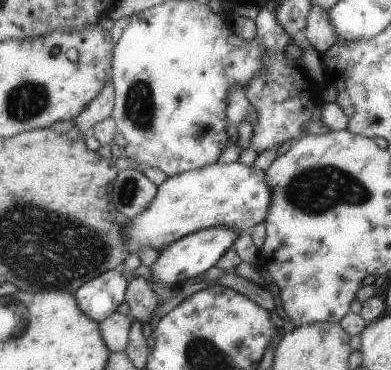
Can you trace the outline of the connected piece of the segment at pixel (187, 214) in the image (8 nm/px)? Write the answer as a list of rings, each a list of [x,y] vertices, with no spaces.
[[[236,161],[229,164],[214,163],[211,165],[206,165],[197,169],[192,169],[189,171],[184,171],[183,173],[175,174],[174,176],[171,177],[167,177],[167,179],[164,180],[164,182],[162,182],[160,186],[157,186],[157,193],[156,196],[154,196],[154,198],[152,199],[152,202],[143,211],[140,211],[136,216],[133,216],[130,219],[130,222],[128,222],[128,224],[126,224],[126,226],[123,227],[123,236],[127,239],[129,243],[135,245],[134,246],[135,249],[133,250],[133,252],[130,252],[130,254],[137,253],[139,255],[138,253],[139,249],[146,248],[146,246],[150,246],[150,248],[153,248],[157,252],[160,252],[168,245],[172,245],[173,243],[178,241],[179,238],[186,237],[187,234],[195,233],[196,231],[202,229],[209,229],[217,226],[234,227],[239,232],[239,234],[242,231],[244,233],[250,234],[250,228],[252,228],[252,226],[259,222],[263,222],[263,220],[267,217],[268,209],[271,206],[271,196],[272,196],[271,187],[268,186],[267,175],[263,170],[243,165],[240,161]]]

